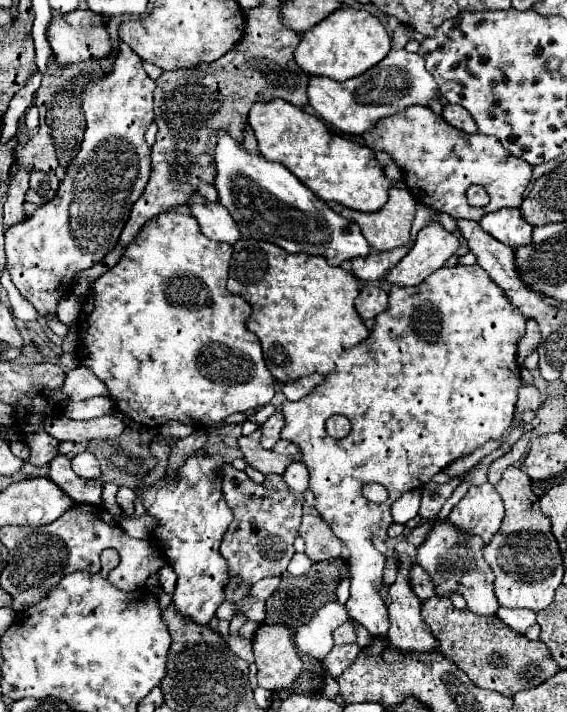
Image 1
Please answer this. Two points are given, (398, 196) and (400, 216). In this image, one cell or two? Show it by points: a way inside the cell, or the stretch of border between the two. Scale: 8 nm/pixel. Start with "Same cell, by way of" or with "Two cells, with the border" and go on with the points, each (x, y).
Same cell, by way of (405, 207)

